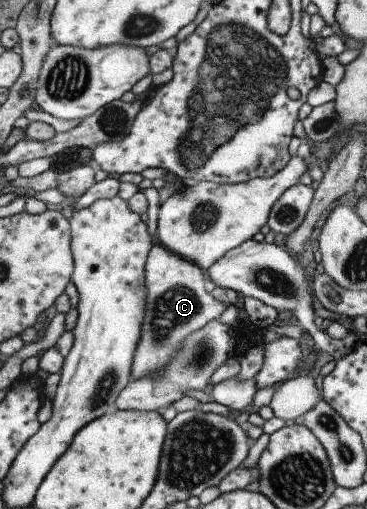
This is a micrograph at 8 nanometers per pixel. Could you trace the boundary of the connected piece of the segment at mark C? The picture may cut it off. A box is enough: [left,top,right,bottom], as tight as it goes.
[130,242,228,379]

